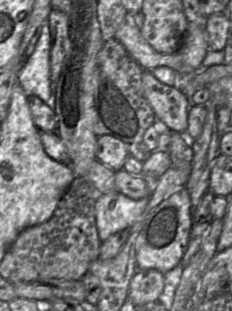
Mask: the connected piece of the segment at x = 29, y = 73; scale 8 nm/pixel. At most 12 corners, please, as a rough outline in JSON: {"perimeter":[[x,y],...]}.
{"perimeter":[[49,21],[18,84],[47,105],[52,96]]}

